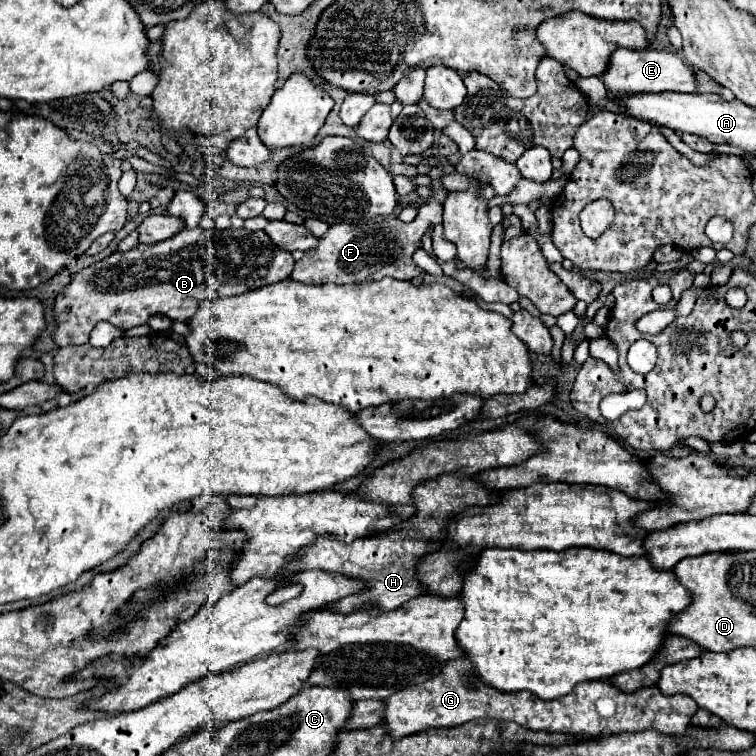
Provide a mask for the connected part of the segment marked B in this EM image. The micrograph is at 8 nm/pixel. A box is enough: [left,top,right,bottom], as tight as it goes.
[52,228,294,348]

